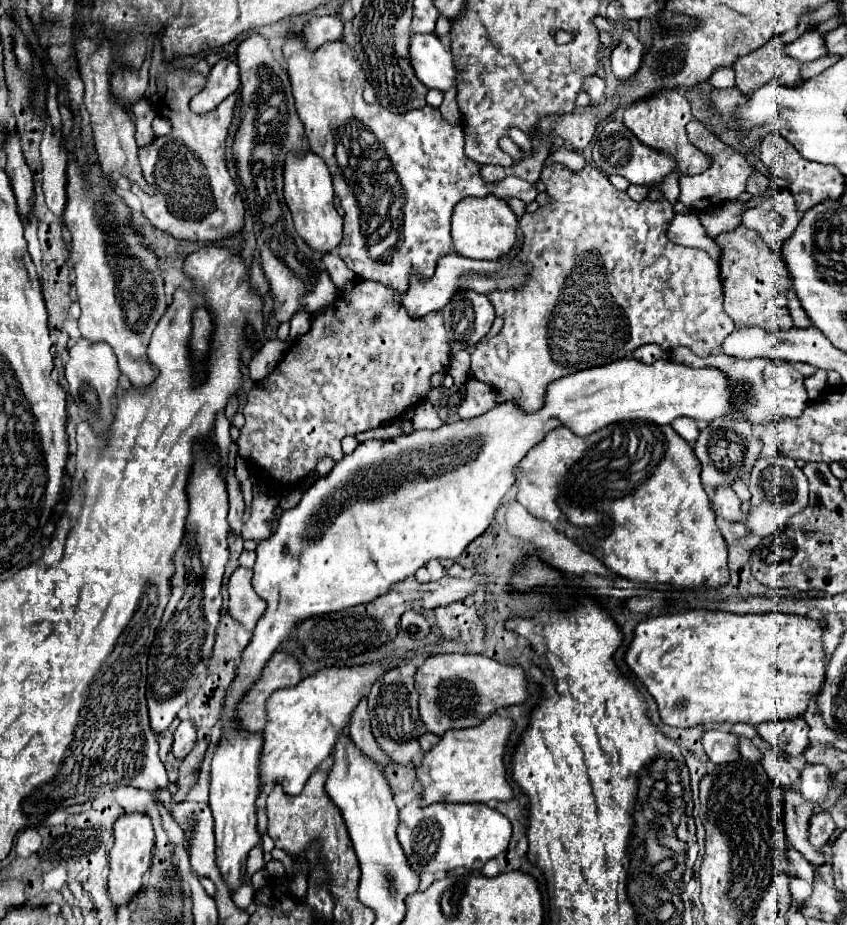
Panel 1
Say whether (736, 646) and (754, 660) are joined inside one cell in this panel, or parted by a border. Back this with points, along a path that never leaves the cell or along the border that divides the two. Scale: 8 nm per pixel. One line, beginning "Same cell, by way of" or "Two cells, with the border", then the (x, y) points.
Same cell, by way of (743, 647), (752, 661)

